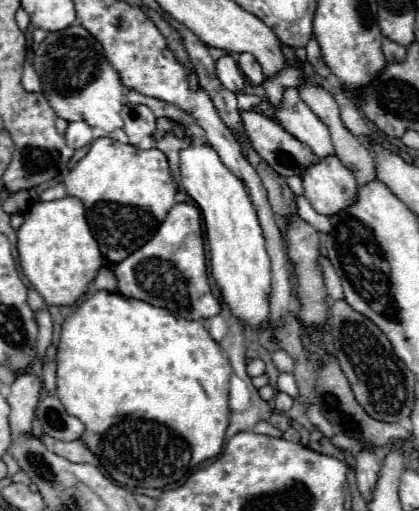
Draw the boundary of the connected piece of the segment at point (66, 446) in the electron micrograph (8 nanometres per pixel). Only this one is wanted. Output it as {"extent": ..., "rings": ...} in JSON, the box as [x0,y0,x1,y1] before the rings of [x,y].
{"extent":[41,436,97,464],"rings":[[[43,436],[41,440],[43,440],[43,444],[47,446],[49,452],[55,452],[57,456],[67,458],[69,462],[87,462],[87,464],[95,464],[97,462],[95,456],[91,454],[91,450],[79,440],[63,442],[63,440],[55,440],[51,436]]]}

